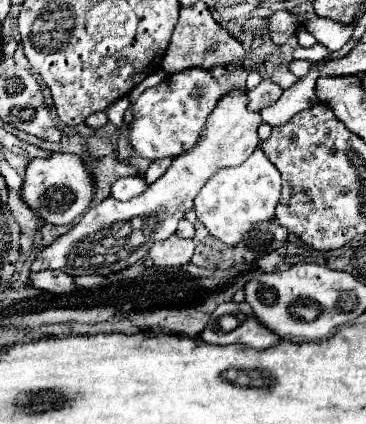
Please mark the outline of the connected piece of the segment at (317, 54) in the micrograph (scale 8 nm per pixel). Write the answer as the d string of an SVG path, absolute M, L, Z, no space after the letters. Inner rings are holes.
M322 44L304 48L304 46L296 46L294 50L294 58L306 58L306 60L326 60L328 58L328 50Z

